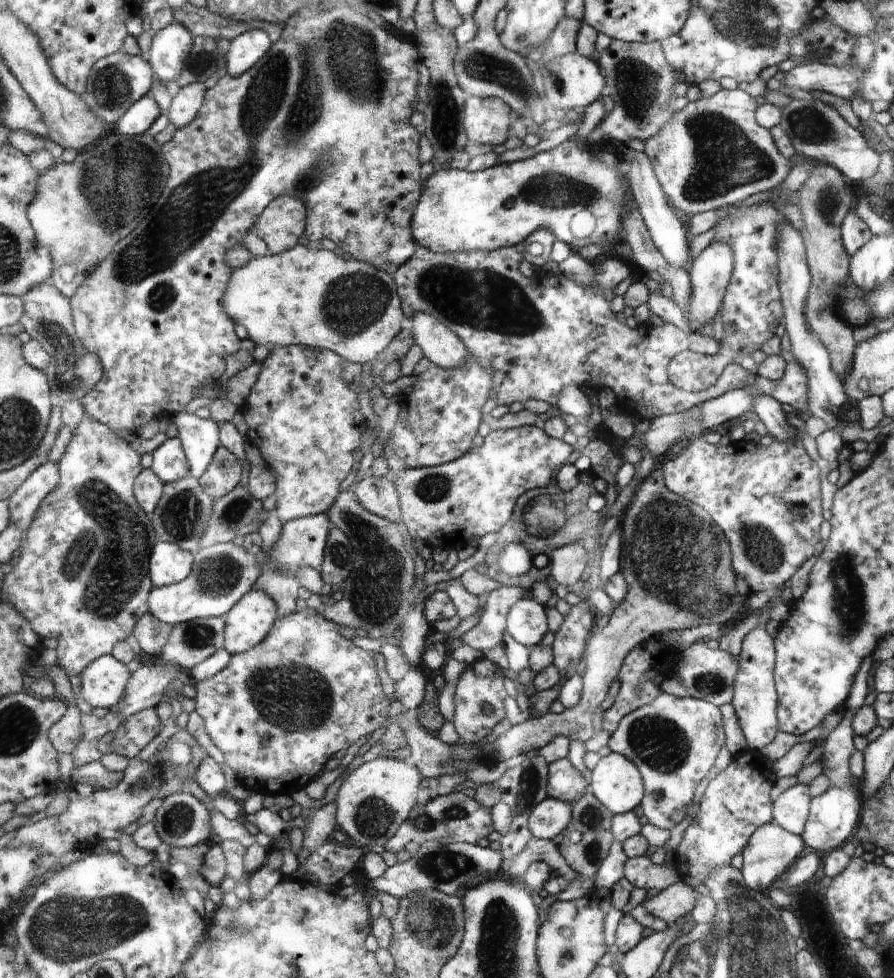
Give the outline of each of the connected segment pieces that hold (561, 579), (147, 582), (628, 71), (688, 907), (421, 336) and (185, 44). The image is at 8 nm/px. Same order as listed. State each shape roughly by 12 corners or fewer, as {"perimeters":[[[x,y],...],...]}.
{"perimeters":[[[582,544],[552,554],[552,578],[568,587],[583,576]],[[75,431],[2,602],[81,676],[149,615],[143,456]],[[660,41],[596,58],[614,110],[590,134],[628,144],[672,120],[674,70]],[[679,880],[640,904],[651,916],[676,924],[688,918],[697,893]],[[433,315],[409,320],[414,343],[434,365],[454,369],[468,350]],[[177,21],[153,36],[150,65],[177,82],[196,37]]]}

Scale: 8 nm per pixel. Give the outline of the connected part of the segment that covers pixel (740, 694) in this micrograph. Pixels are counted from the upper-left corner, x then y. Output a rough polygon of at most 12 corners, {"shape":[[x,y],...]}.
{"shape":[[770,612],[758,616],[737,658],[738,724],[752,751],[777,733]]}

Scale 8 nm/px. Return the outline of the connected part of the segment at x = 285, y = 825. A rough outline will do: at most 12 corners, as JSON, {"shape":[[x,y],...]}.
{"shape":[[268,808],[243,815],[272,838],[283,858],[282,875],[297,862],[290,848],[292,826]]}

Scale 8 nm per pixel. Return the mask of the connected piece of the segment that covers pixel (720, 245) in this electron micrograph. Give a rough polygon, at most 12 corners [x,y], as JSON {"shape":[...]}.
{"shape":[[716,238],[688,268],[689,332],[704,334],[722,305],[734,268]]}

